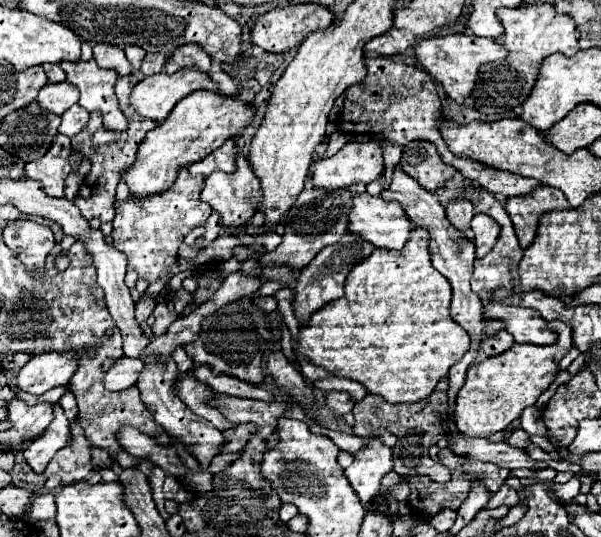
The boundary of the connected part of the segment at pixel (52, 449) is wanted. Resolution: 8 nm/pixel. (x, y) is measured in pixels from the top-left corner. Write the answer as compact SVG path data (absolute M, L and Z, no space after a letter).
M54 404L52 424L38 438L34 438L24 450L26 462L32 466L34 472L40 474L46 468L46 464L56 456L56 452L68 444L68 438L70 438L70 422L64 416L62 406Z

